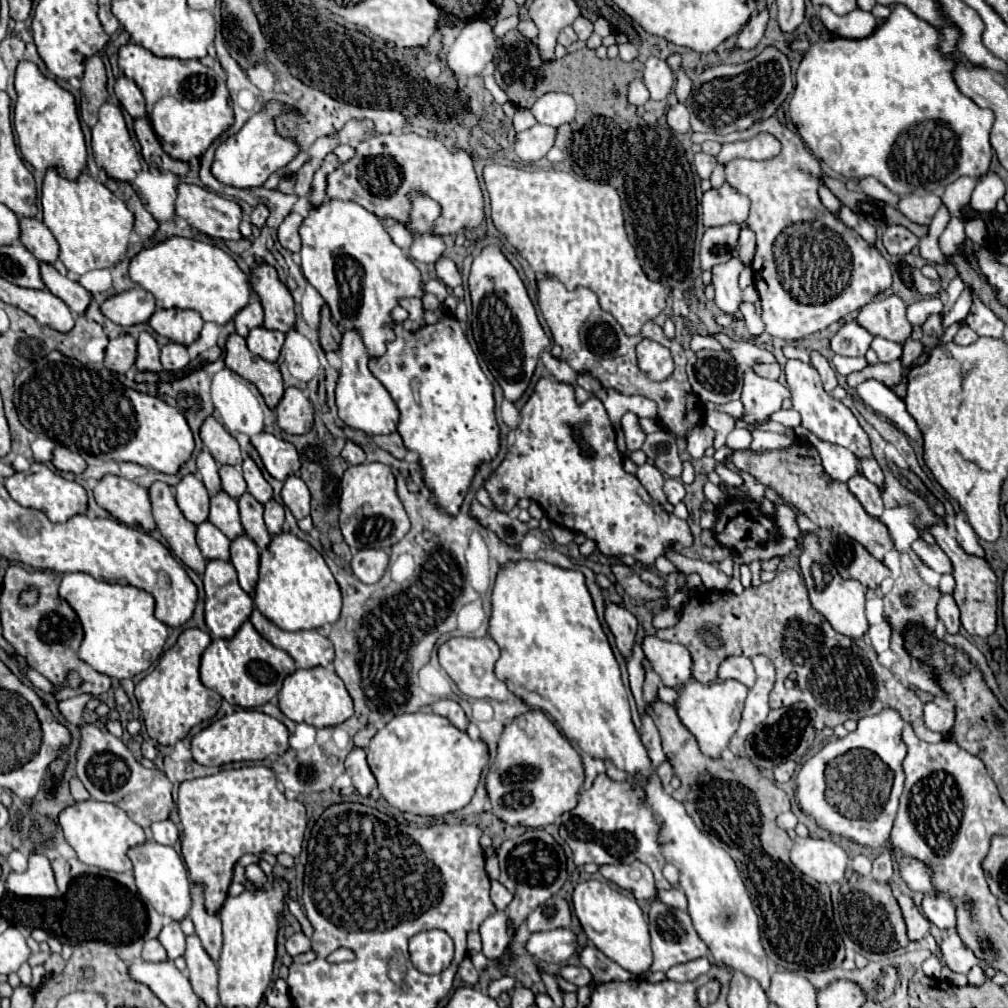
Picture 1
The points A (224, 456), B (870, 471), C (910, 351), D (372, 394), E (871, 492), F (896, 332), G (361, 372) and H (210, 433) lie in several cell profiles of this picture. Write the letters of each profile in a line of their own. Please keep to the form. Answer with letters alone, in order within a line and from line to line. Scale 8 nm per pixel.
A H
B
C
D G
E
F

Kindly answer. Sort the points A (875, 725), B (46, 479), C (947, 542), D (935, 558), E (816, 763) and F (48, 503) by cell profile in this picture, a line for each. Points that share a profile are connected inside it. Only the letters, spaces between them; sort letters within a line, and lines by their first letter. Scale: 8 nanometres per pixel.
A E
B F
C
D

